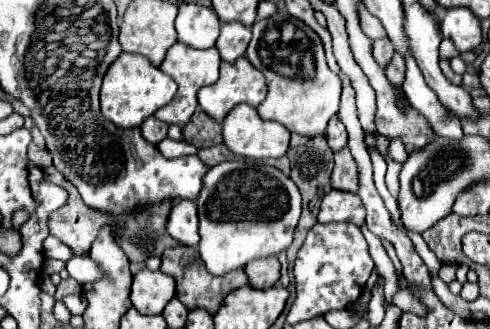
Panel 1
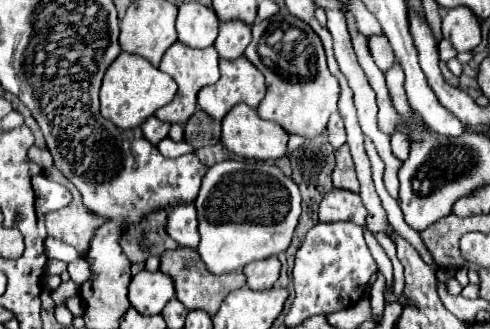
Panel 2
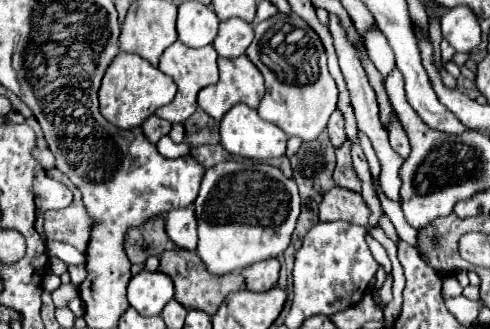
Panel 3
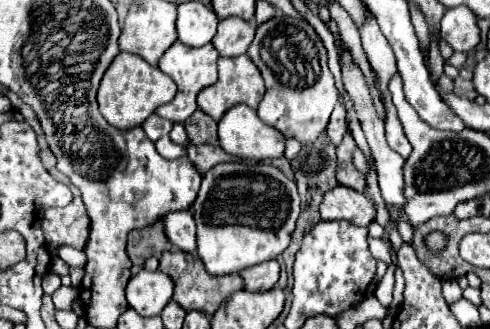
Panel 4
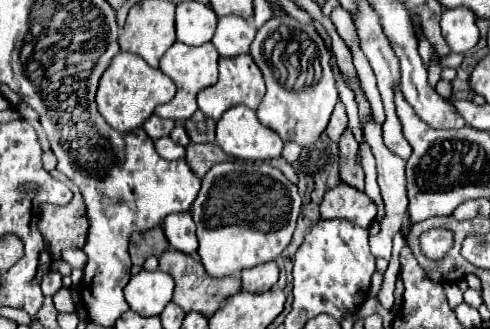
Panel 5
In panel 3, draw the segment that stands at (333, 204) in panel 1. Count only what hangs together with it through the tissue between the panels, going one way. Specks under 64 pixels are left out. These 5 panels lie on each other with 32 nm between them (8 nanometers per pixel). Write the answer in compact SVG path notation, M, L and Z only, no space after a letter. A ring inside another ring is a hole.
M336 186L326 192L320 202L320 220L346 220L358 226L368 226L368 204L364 204L364 198L358 192Z

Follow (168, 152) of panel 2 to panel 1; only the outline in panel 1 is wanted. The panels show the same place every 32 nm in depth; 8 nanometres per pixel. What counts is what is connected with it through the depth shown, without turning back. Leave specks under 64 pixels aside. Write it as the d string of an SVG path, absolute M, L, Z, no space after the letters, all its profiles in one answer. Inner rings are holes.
M164 138L160 144L158 144L158 150L162 152L162 156L166 158L178 158L178 156L184 156L184 154L196 154L198 150L194 146L190 146L188 142L180 140L180 142L174 142L170 138Z

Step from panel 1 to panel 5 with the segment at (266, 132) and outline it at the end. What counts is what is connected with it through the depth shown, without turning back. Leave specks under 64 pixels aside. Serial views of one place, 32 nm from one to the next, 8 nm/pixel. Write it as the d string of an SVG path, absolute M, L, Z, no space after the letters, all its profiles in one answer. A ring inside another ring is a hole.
M234 106L224 112L216 124L218 146L238 160L268 160L282 154L282 140L270 128L262 126L256 112L246 106Z

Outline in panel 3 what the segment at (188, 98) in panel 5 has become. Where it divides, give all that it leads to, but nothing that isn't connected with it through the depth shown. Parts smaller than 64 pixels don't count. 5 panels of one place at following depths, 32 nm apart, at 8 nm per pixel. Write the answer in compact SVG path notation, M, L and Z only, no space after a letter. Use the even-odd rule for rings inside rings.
M182 42L172 44L172 48L168 48L168 52L164 52L164 56L160 58L158 68L160 68L164 74L172 76L172 80L174 80L176 86L178 86L178 94L174 96L174 100L172 100L170 104L158 108L158 110L156 110L156 116L164 118L164 120L168 120L168 122L172 122L172 124L174 124L174 122L186 122L186 120L194 114L194 110L196 110L196 94L198 94L204 86L210 86L210 84L216 84L216 82L218 82L216 58L218 58L218 54L216 54L216 50L214 50L212 44L208 44L208 46L204 46L204 48L198 48L198 50L182 44Z

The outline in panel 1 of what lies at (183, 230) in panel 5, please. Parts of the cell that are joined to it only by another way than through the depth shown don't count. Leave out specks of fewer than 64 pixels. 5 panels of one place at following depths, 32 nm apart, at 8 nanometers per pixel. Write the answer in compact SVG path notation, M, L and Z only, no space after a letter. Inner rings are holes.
M180 200L172 206L168 216L168 234L182 246L198 246L198 216L194 202Z

